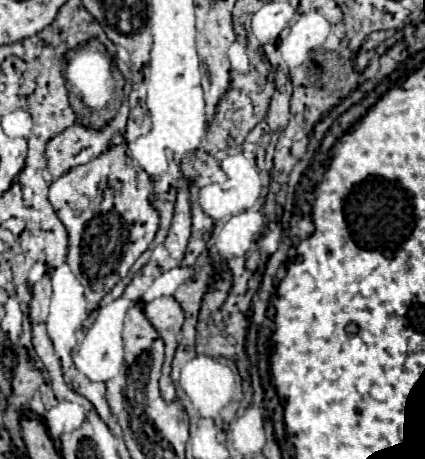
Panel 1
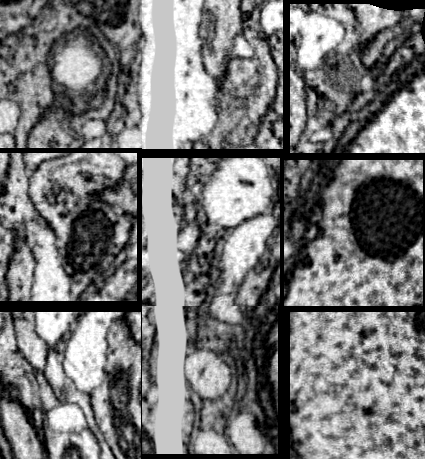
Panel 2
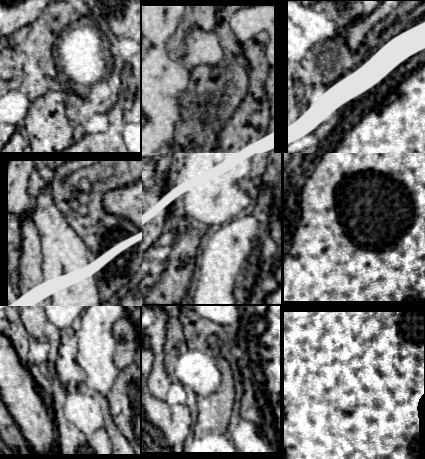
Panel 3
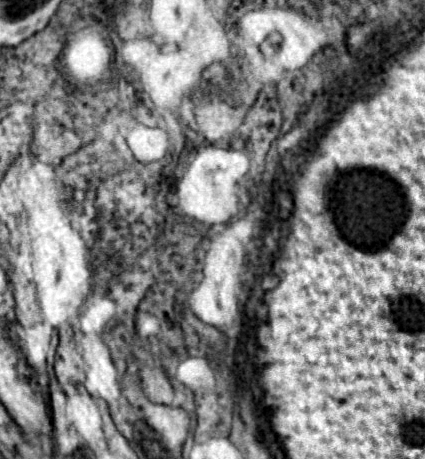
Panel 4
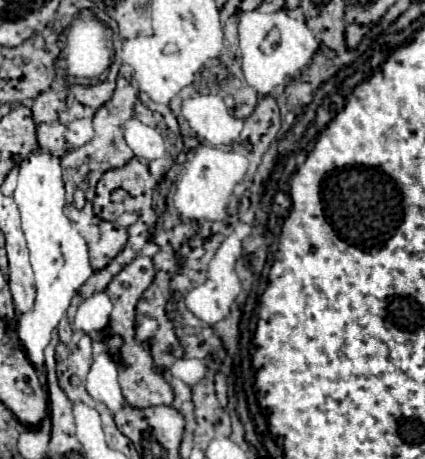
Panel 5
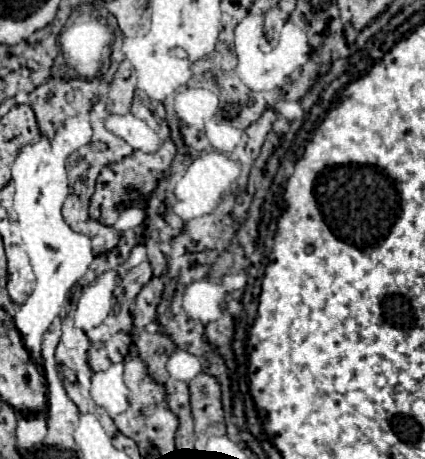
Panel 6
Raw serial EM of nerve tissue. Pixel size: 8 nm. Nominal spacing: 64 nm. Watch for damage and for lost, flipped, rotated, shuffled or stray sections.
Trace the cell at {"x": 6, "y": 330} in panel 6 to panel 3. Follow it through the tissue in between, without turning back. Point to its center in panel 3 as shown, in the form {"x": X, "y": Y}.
{"x": 19, "y": 389}

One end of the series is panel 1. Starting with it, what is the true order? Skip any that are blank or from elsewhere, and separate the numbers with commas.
1, 2, 3, 4, 5, 6

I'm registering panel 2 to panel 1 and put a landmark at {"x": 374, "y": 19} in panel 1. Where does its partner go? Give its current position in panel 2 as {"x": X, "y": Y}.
{"x": 383, "y": 23}

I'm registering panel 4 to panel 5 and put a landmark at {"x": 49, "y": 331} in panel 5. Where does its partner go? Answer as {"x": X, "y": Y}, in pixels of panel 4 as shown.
{"x": 49, "y": 331}

